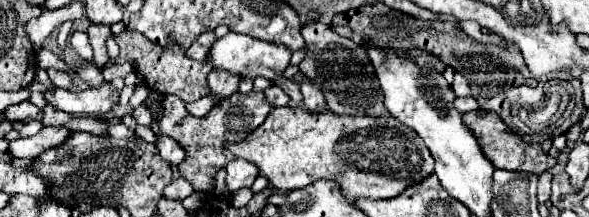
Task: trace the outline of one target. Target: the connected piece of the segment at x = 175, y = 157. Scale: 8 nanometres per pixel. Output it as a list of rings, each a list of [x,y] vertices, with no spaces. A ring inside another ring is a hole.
[[[159,136],[157,138],[157,150],[159,154],[169,162],[169,164],[181,164],[185,160],[185,150],[169,136]]]

